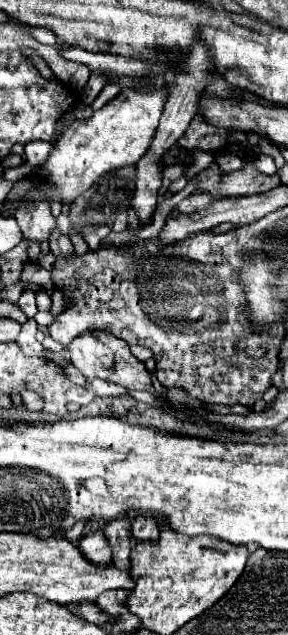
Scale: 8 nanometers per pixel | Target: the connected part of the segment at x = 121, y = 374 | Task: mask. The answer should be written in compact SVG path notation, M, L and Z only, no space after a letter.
M93 331L91 335L85 333L81 337L77 337L69 347L67 347L67 357L69 361L83 373L83 377L87 381L103 379L103 381L111 381L117 385L123 385L127 389L141 389L141 391L151 391L151 373L147 371L147 367L133 357L133 353L129 351L129 345L123 343L121 339L117 339L115 335L107 333L107 331Z

